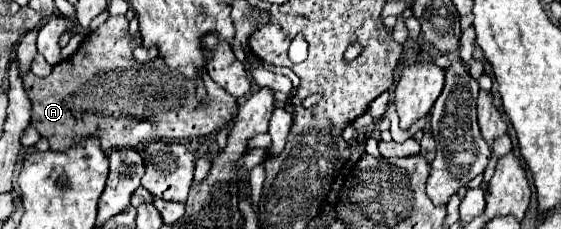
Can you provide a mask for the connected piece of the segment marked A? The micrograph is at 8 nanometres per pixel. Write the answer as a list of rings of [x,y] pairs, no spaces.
[[[109,17],[103,25],[99,25],[95,31],[91,31],[81,47],[75,51],[73,57],[57,63],[47,77],[37,77],[31,71],[23,77],[23,83],[27,85],[27,95],[31,95],[33,101],[33,117],[31,125],[39,131],[43,139],[49,141],[49,147],[53,151],[65,151],[73,143],[77,143],[81,137],[95,133],[101,139],[101,149],[111,151],[119,147],[137,147],[145,141],[153,139],[189,139],[189,137],[201,137],[209,135],[213,131],[219,131],[223,127],[231,127],[235,113],[237,113],[237,99],[229,95],[223,87],[219,87],[205,71],[199,71],[199,77],[205,83],[207,97],[199,101],[195,97],[197,85],[187,79],[183,73],[173,71],[165,65],[161,57],[149,63],[137,63],[131,55],[131,51],[141,45],[141,35],[129,33],[129,21],[119,17]]]

